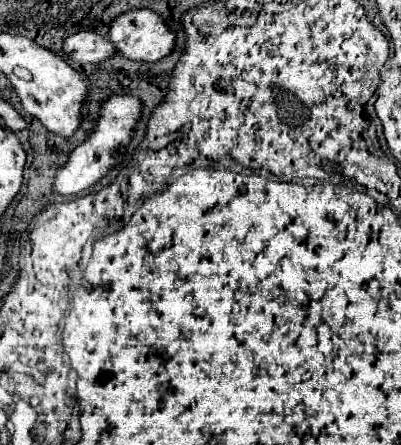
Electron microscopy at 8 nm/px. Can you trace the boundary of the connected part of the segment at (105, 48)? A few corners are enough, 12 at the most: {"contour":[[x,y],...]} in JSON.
{"contour":[[77,32],[63,44],[79,64],[103,62],[117,54],[109,36]]}

